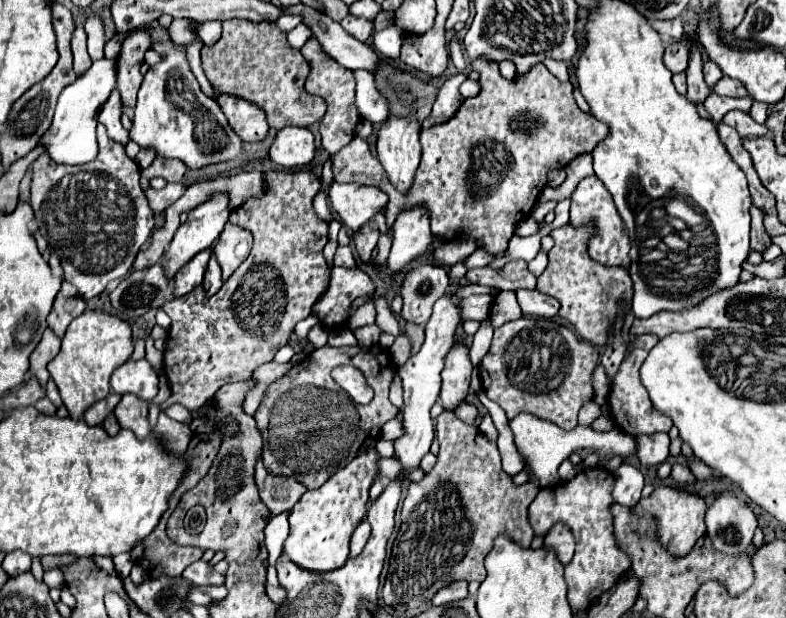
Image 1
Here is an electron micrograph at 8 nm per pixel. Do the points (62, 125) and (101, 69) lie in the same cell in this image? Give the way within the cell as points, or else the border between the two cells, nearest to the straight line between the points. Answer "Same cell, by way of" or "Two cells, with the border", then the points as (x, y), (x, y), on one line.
Same cell, by way of (84, 99)

